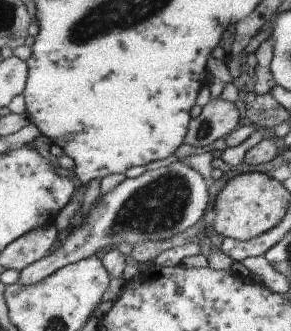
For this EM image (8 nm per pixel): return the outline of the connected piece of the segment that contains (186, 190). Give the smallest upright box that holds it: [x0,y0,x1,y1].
[19,159,212,287]

